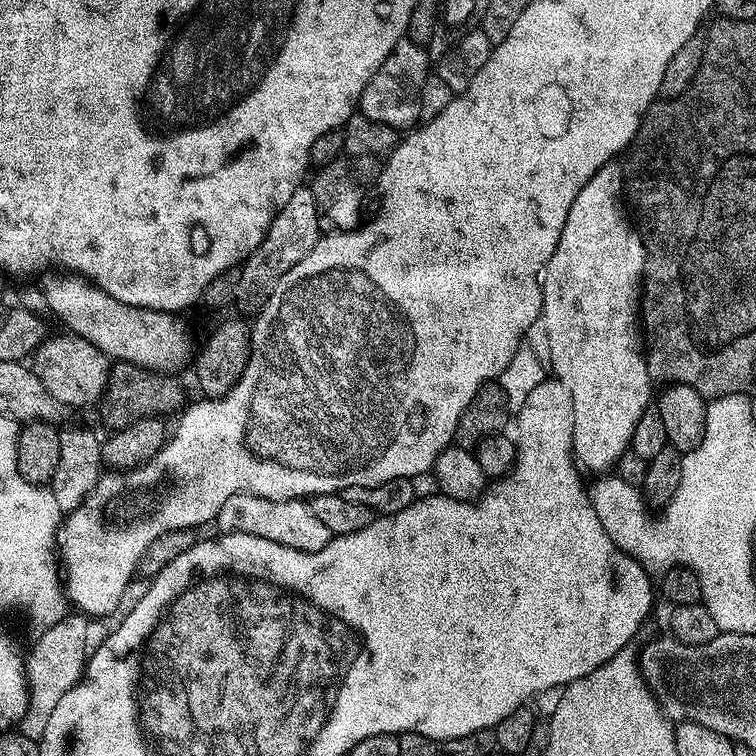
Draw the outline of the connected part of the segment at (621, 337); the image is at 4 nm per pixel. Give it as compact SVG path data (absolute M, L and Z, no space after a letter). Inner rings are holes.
M613 162L602 166L582 190L578 190L578 198L574 198L574 206L570 206L570 218L566 218L566 226L562 226L562 238L550 258L550 262L544 267L542 283L544 286L544 310L542 313L542 328L548 335L548 356L550 368L554 371L555 379L562 380L566 390L570 390L570 398L574 398L574 438L572 439L572 454L581 469L600 468L596 470L608 470L615 465L618 458L624 452L629 451L634 434L634 426L638 426L638 418L650 407L648 400L652 396L653 381L648 374L648 362L642 351L642 317L640 314L640 298L642 295L642 277L644 274L644 244L640 240L640 233L624 217L620 209L620 200L624 192L624 169L619 163Z

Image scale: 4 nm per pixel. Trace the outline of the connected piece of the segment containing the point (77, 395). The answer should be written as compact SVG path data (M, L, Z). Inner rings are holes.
M75 338L68 340L45 339L38 345L30 357L32 372L40 381L40 385L62 406L68 404L72 408L84 408L87 404L95 405L99 401L104 386L108 381L110 361L107 356Z

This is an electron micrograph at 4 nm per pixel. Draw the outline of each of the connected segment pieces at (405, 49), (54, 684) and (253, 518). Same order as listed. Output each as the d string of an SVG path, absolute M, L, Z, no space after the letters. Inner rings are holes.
M408 37L400 39L360 95L359 113L371 121L397 130L406 130L415 125L420 113L421 88L430 74L427 52L423 45L416 44Z
M83 614L64 615L61 620L47 625L44 632L36 640L32 648L32 657L29 655L25 663L25 672L28 676L28 708L23 722L18 728L22 736L39 741L44 736L47 723L50 720L54 708L58 706L63 694L75 688L77 681L83 673L90 655L90 643L88 644L89 617Z
M245 492L234 494L222 502L222 510L218 510L214 521L221 533L245 532L258 538L270 538L270 542L278 542L282 546L290 546L299 552L317 552L332 541L333 534L310 510L303 499L271 500L261 496L251 496Z

